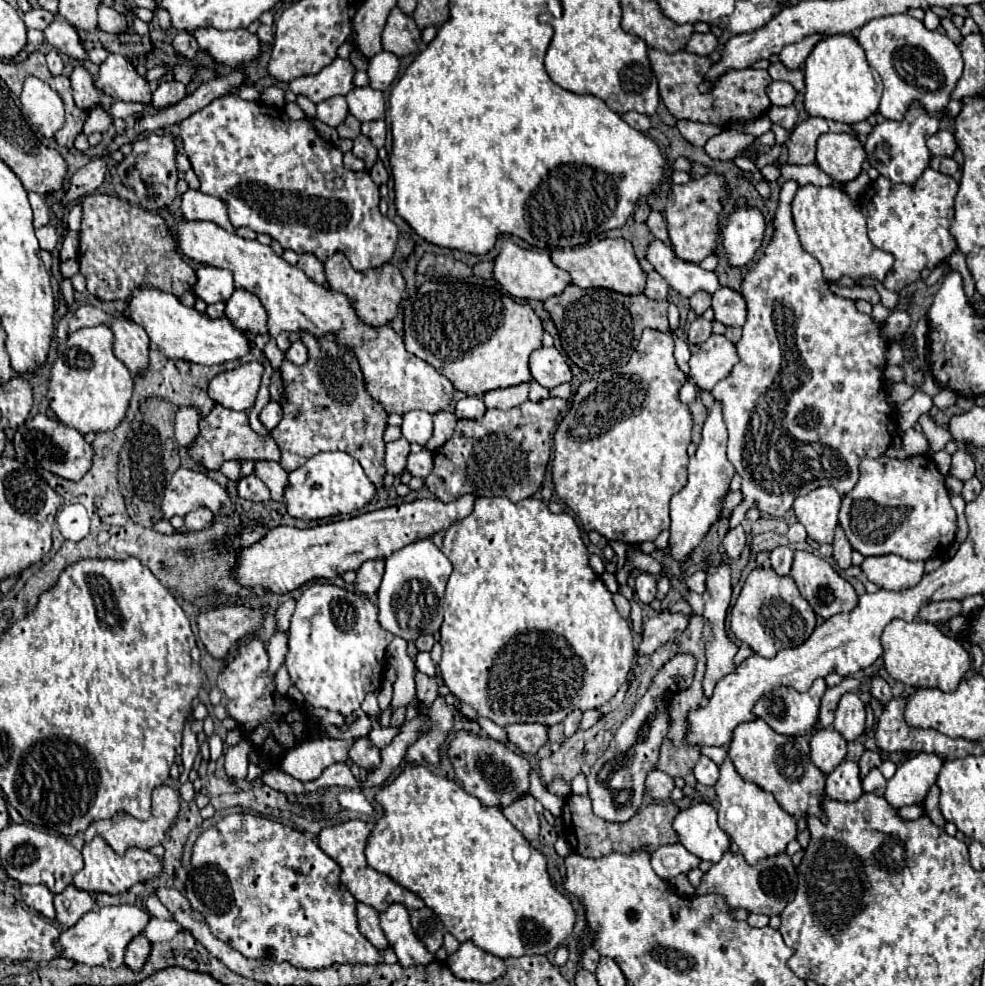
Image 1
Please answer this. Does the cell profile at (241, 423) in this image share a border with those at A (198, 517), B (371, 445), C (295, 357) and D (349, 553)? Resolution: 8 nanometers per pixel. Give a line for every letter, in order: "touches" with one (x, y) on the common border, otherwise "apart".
A: apart
B: touches (277, 445)
C: apart
D: apart

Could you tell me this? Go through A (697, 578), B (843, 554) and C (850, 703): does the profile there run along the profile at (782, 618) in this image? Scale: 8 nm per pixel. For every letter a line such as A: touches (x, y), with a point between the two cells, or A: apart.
A: apart
B: apart
C: apart

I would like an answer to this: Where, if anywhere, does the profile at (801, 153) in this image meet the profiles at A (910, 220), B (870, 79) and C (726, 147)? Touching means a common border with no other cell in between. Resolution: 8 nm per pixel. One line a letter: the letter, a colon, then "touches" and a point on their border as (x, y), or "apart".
A: apart
B: touches (830, 119)
C: apart

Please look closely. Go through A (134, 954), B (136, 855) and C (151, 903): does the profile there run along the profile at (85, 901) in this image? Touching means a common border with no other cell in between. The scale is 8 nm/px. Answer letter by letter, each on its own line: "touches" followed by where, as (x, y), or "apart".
A: apart
B: touches (82, 889)
C: apart

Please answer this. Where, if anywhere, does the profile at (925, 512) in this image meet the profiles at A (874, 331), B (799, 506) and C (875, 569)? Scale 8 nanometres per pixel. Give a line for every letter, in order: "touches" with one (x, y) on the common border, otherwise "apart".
A: touches (859, 471)
B: touches (839, 510)
C: touches (898, 556)

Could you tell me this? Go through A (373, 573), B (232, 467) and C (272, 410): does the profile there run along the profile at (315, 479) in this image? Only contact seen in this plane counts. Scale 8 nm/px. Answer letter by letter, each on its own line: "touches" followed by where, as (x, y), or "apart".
A: apart
B: apart
C: apart

